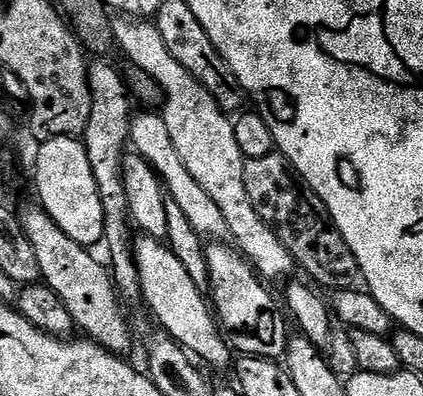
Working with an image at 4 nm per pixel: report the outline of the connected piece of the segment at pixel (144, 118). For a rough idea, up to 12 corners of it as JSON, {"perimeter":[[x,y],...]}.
{"perimeter":[[137,112],[131,146],[205,240],[229,238],[227,220],[157,112]]}

